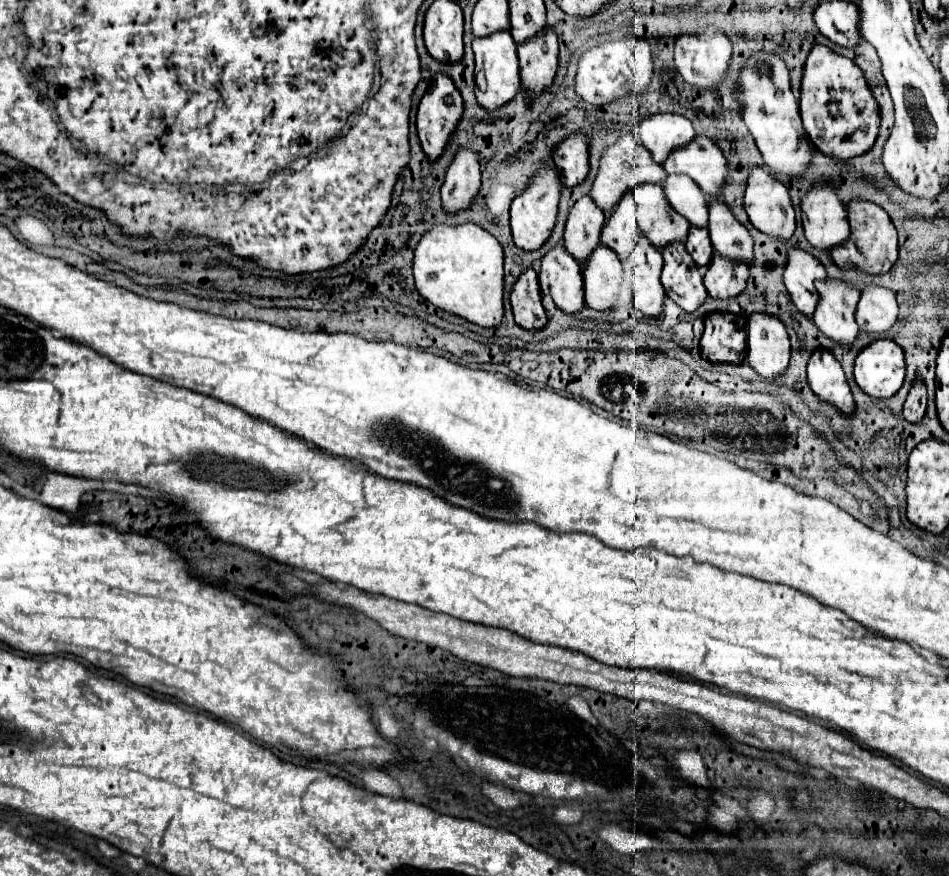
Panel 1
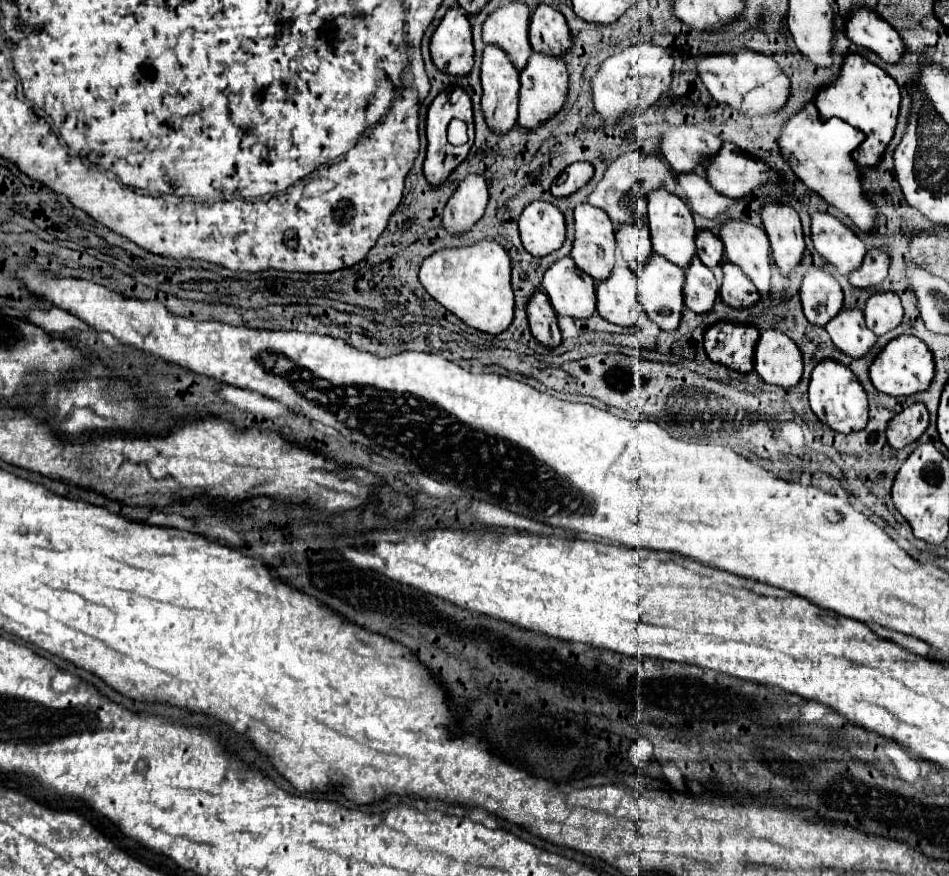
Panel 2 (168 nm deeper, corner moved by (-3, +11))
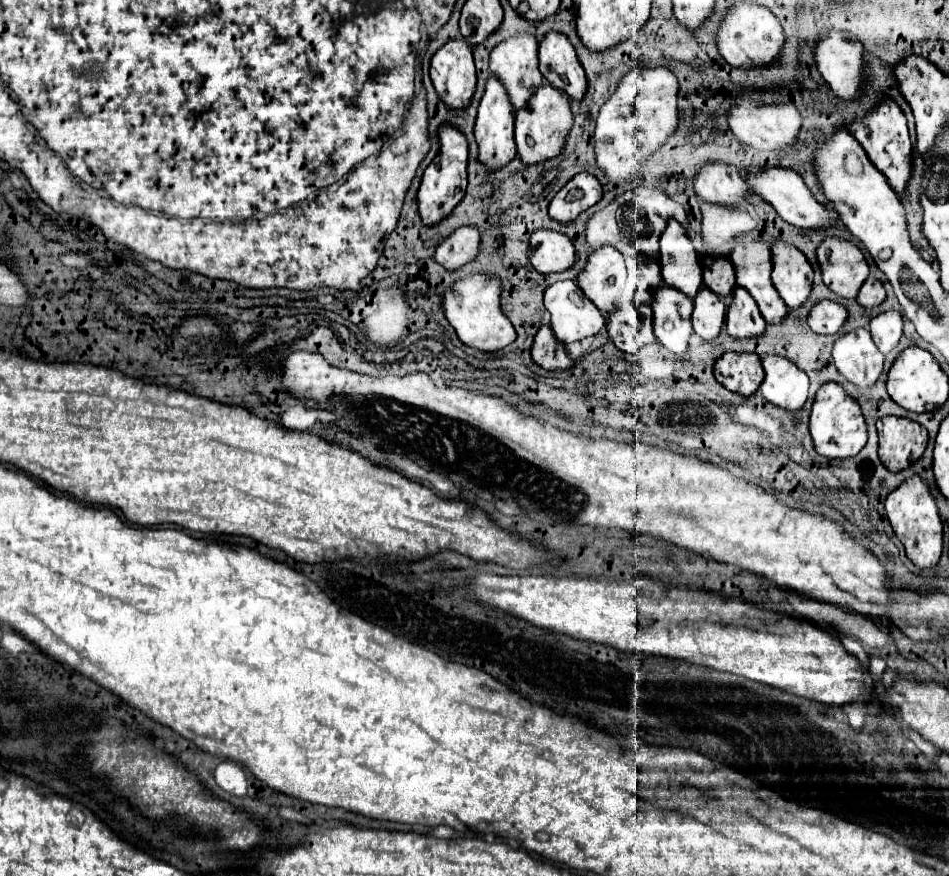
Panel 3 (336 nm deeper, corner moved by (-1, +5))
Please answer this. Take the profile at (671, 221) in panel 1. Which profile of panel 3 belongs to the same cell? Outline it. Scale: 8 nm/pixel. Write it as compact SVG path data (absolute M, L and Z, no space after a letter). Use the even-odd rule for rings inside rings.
M669 219L665 231L661 233L659 263L663 281L695 299L703 285L701 263L685 227L675 219Z

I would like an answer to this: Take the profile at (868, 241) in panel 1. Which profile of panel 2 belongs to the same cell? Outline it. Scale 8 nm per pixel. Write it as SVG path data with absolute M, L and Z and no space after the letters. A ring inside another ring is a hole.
M869 249L863 261L863 267L849 275L849 283L859 289L867 289L871 285L879 285L887 277L889 257L879 249Z

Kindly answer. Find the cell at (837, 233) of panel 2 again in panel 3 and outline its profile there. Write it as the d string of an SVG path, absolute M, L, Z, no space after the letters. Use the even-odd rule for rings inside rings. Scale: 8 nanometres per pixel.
M825 237L817 247L823 283L837 295L853 299L869 277L869 265L857 245L841 237Z

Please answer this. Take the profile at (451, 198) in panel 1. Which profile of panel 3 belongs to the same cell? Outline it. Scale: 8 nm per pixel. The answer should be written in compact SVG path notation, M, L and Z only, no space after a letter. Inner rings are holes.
M475 225L457 227L443 243L437 245L435 261L447 269L459 269L479 251L479 229Z

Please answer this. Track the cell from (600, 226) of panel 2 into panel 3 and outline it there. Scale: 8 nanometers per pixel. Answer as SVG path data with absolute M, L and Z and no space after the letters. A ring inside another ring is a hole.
M601 245L597 249L589 247L589 257L583 271L577 275L577 285L599 307L599 311L607 315L621 297L625 279L627 269L623 255L611 245Z

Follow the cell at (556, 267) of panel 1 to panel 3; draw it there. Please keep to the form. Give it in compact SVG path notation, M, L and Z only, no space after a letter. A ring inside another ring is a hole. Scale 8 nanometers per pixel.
M557 281L545 289L545 309L551 313L551 329L561 343L595 335L605 317L585 297L575 281Z

